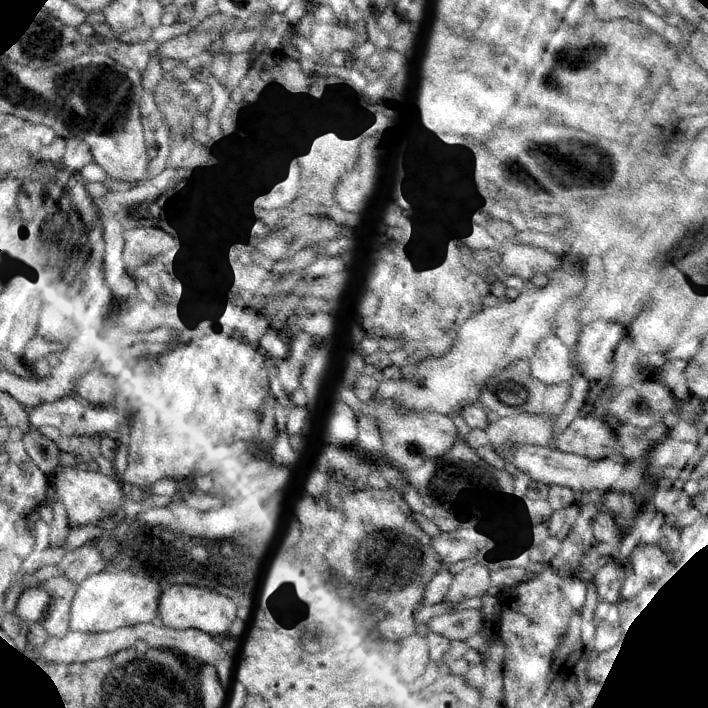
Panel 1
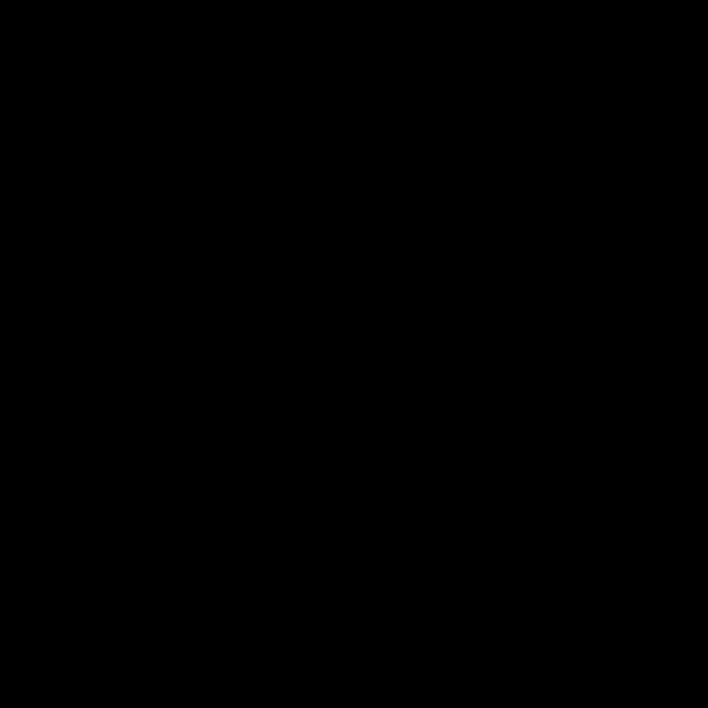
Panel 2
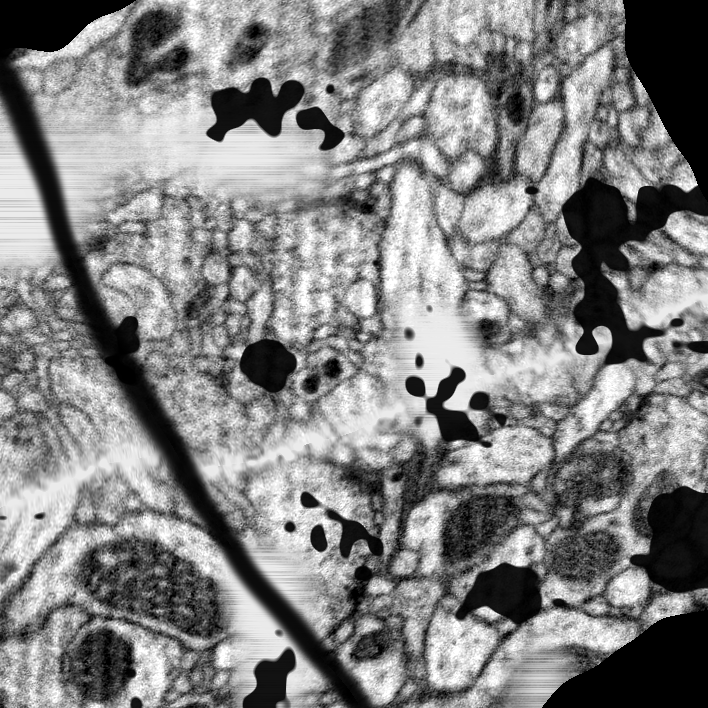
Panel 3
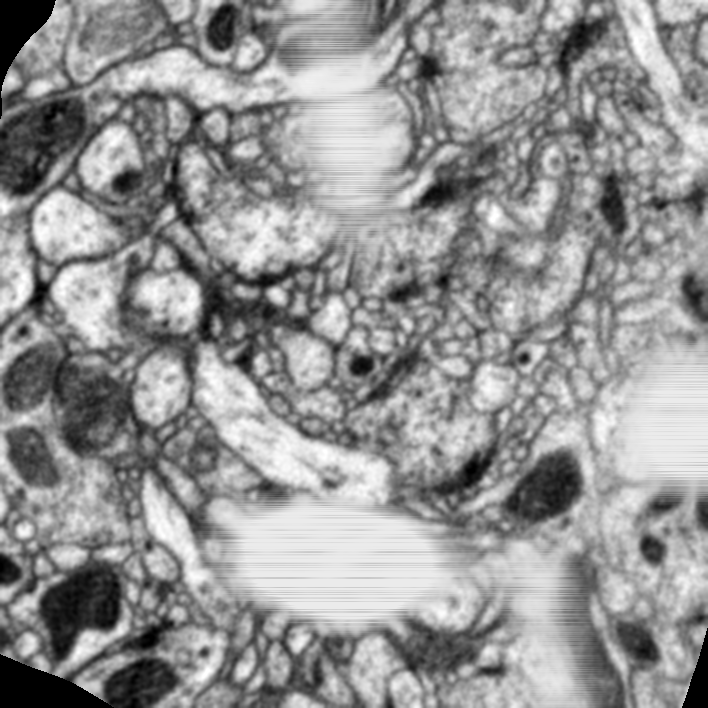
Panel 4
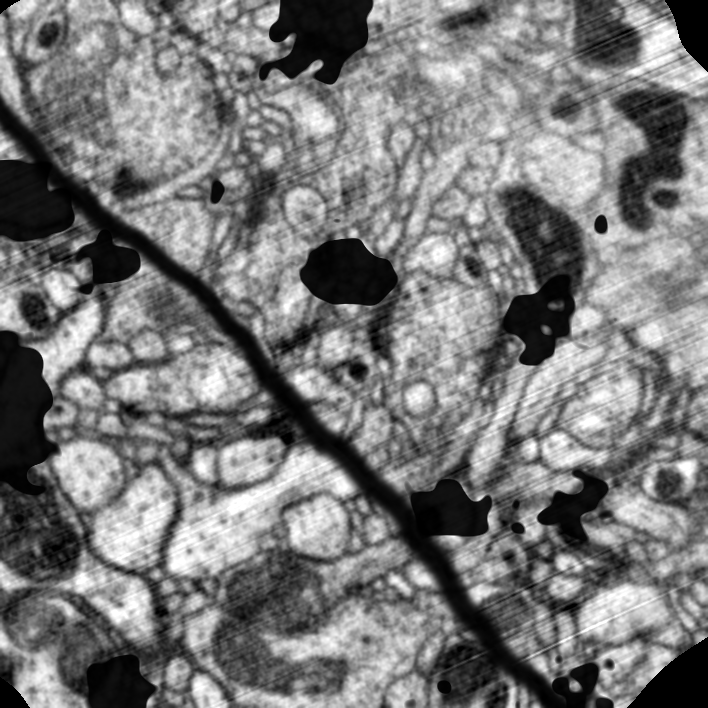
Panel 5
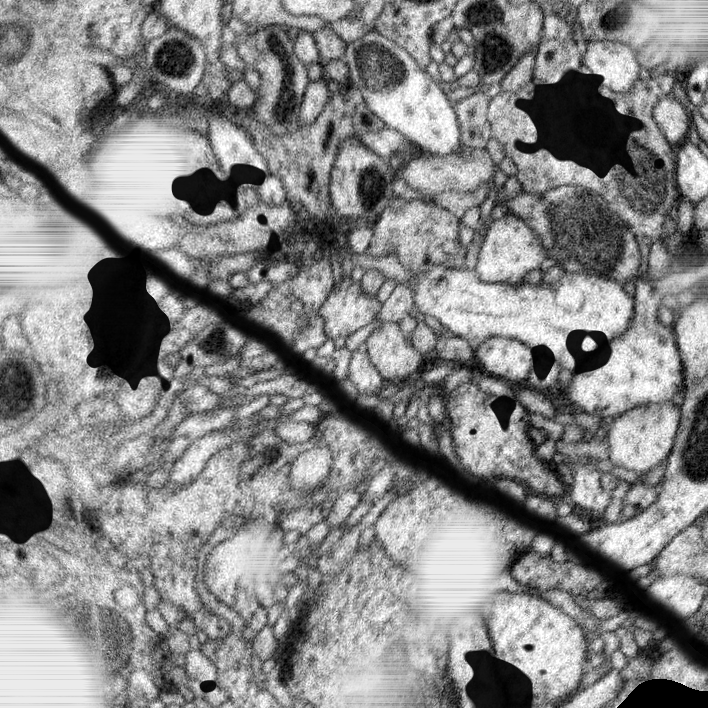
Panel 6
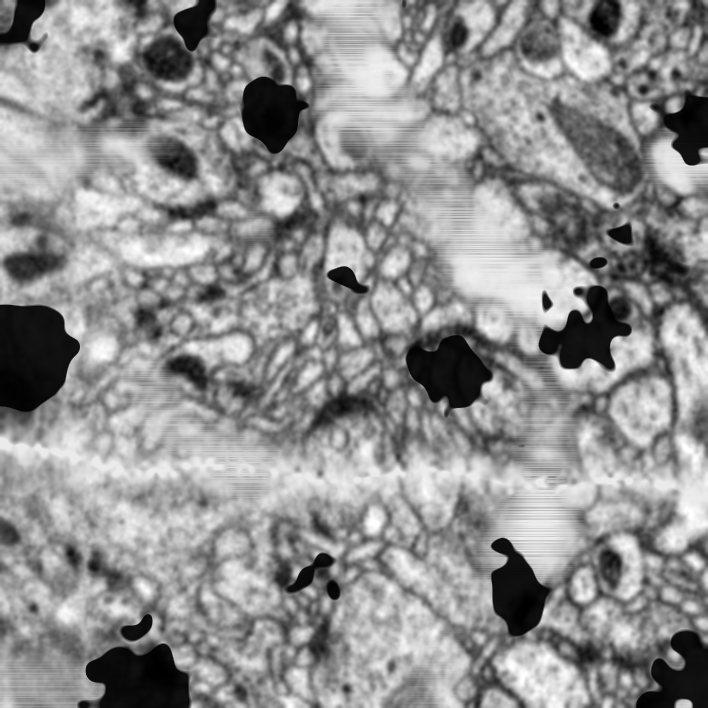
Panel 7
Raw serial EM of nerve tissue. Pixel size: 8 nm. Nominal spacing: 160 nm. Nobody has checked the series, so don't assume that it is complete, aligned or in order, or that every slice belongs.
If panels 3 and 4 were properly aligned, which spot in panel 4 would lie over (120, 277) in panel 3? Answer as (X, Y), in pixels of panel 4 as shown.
(547, 266)

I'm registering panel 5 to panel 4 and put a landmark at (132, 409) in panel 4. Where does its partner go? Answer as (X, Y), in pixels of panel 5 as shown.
(313, 559)

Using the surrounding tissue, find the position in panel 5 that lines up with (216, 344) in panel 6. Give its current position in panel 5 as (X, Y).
(464, 259)

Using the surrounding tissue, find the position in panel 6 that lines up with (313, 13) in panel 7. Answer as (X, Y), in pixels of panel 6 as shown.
(332, 18)

